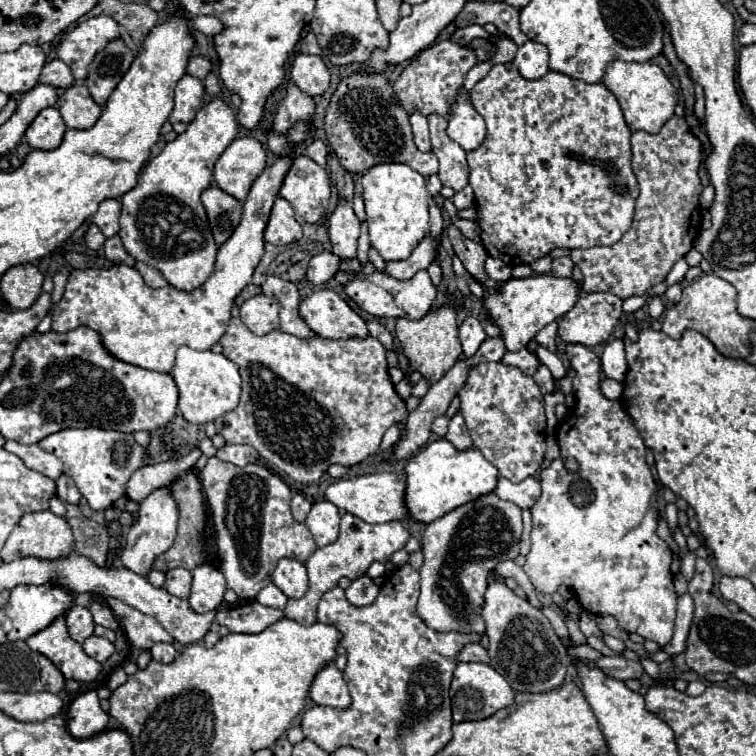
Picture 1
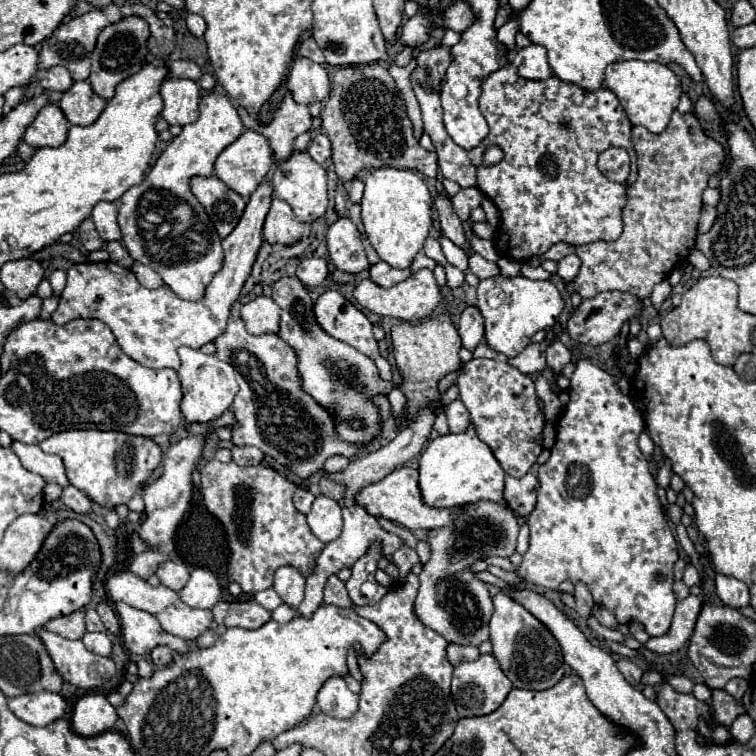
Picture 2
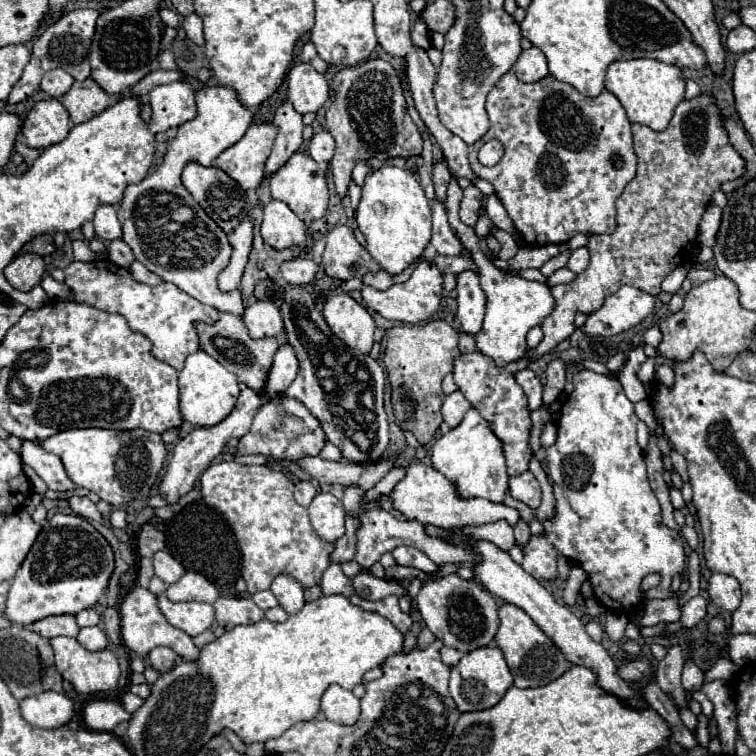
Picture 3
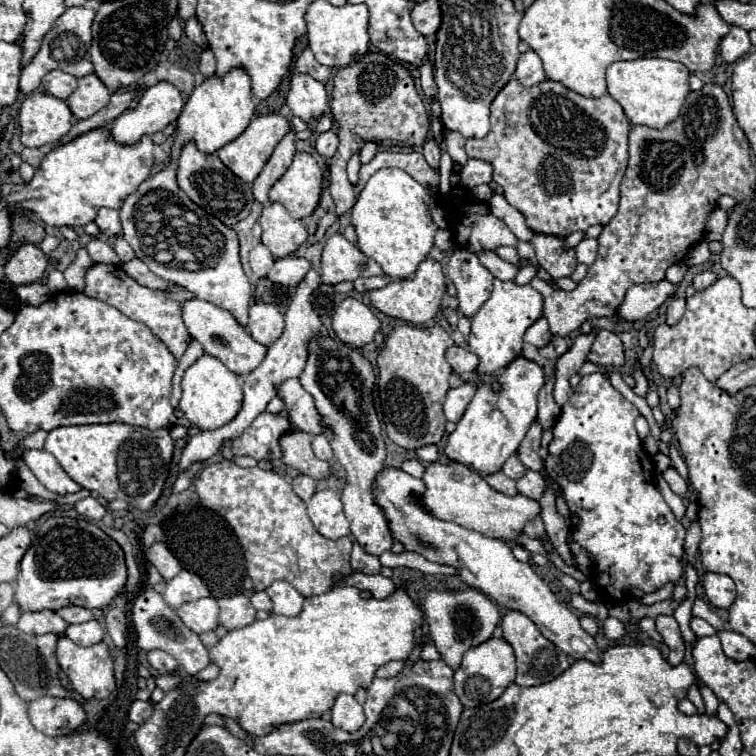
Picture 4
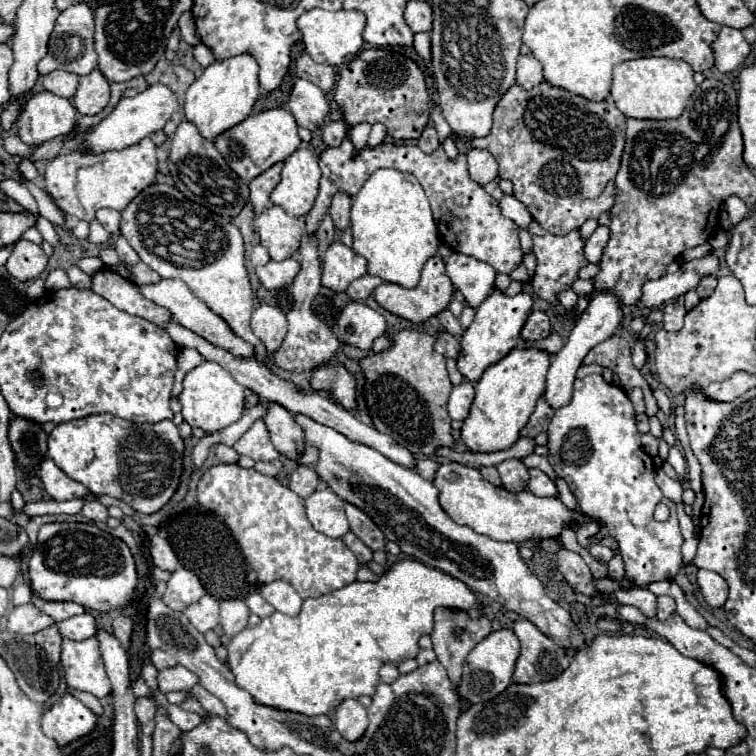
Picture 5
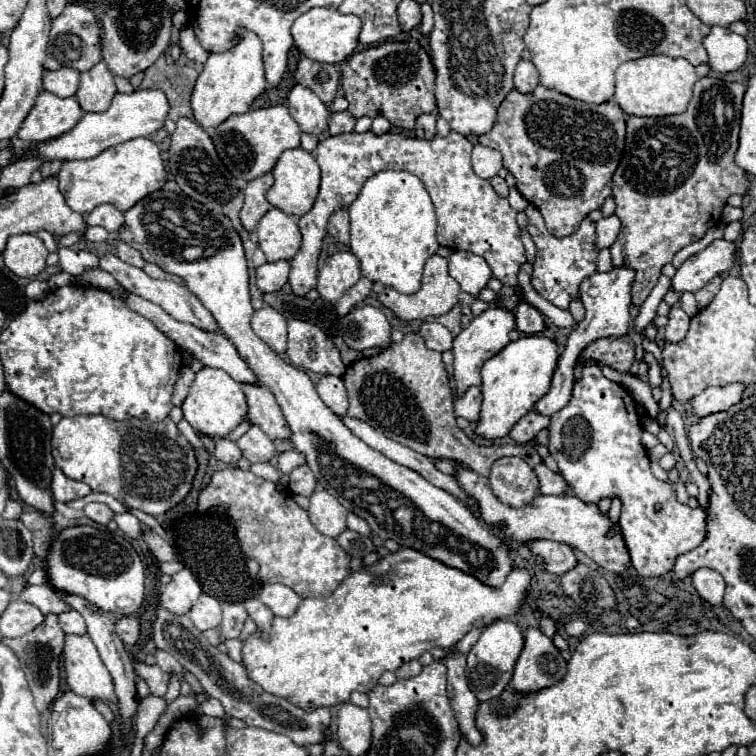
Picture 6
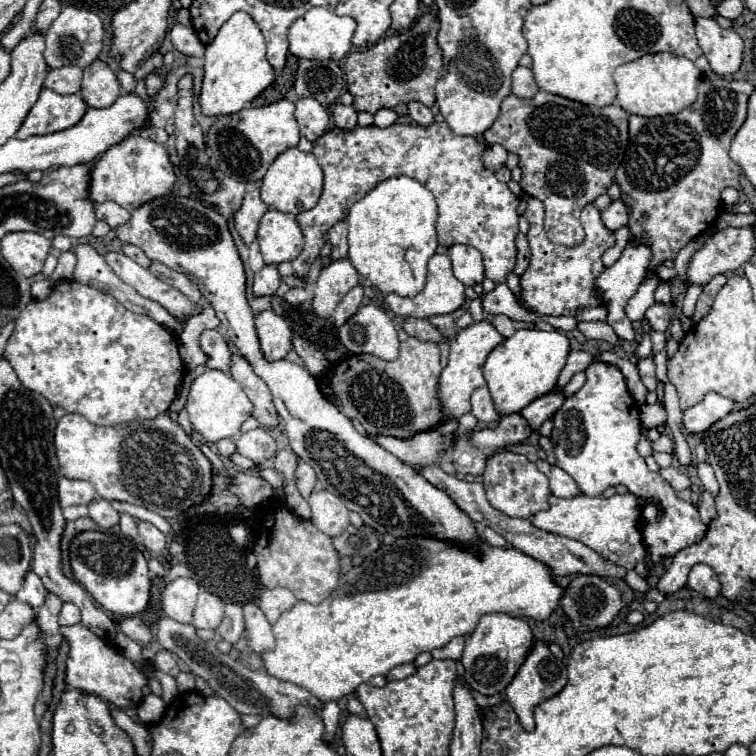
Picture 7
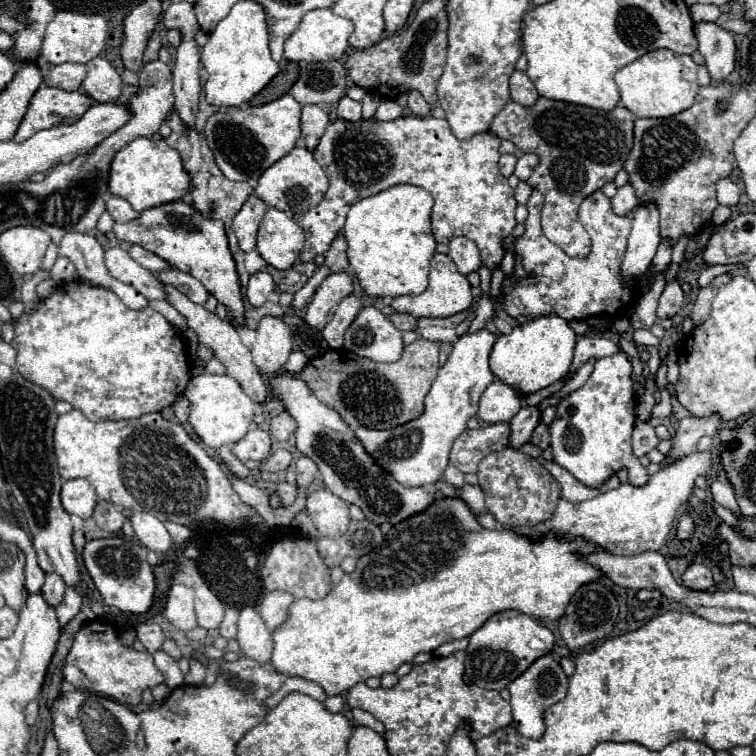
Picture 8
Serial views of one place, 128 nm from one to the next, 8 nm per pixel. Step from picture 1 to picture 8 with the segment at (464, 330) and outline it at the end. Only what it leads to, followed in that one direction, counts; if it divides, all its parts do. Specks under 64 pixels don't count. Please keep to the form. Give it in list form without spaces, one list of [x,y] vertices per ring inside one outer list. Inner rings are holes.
[[[454,238],[450,244],[448,244],[448,256],[454,260],[456,268],[460,274],[470,274],[470,272],[476,272],[480,266],[482,266],[482,260],[480,260],[480,252],[476,248],[476,244],[468,238]]]

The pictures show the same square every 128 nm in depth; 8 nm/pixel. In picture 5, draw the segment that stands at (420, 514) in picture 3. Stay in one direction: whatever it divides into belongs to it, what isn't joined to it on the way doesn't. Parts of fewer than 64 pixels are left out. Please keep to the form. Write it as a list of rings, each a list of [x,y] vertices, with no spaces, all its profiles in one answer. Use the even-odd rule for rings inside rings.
[[[458,462],[440,464],[436,470],[434,486],[438,488],[438,500],[444,512],[462,526],[470,526],[474,532],[484,534],[492,540],[510,540],[510,542],[526,542],[534,538],[554,538],[562,532],[564,522],[572,522],[572,518],[582,524],[586,520],[584,514],[576,514],[568,510],[558,498],[538,498],[530,492],[508,492],[504,488],[496,488],[486,482],[478,470],[462,466]]]

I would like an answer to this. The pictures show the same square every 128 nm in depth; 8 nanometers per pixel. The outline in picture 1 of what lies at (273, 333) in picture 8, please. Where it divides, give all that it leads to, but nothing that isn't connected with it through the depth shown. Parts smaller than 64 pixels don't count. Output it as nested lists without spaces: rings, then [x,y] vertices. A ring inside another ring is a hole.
[[[258,294],[240,306],[242,322],[258,336],[264,336],[278,328],[278,312],[280,304],[264,294]]]

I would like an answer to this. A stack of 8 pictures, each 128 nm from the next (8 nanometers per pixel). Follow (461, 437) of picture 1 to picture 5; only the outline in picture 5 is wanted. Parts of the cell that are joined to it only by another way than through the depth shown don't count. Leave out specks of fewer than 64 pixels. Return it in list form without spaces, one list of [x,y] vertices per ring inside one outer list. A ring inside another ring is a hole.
[[[462,382],[452,388],[450,398],[448,398],[448,414],[452,420],[464,420],[470,412],[474,400],[474,386],[470,382]]]

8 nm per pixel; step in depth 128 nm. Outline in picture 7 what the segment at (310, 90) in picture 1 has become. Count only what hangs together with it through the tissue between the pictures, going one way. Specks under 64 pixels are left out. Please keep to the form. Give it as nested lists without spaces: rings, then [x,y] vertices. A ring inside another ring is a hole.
[[[300,96],[296,100],[296,120],[302,136],[306,136],[310,142],[318,140],[330,124],[330,116],[326,108],[316,98],[308,98],[308,96]]]

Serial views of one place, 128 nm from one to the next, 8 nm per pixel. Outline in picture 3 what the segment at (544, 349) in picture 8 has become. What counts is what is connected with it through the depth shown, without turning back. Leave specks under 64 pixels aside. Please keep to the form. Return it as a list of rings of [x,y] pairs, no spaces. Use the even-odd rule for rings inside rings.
[[[520,370],[516,372],[516,382],[524,388],[524,394],[530,400],[530,410],[538,410],[542,406],[542,384],[540,378],[532,370]],[[470,408],[460,426],[434,442],[430,460],[436,472],[452,480],[460,498],[486,498],[498,504],[504,502],[504,492],[508,490],[508,474],[502,454],[502,442],[492,434],[488,422],[478,414],[478,410]]]

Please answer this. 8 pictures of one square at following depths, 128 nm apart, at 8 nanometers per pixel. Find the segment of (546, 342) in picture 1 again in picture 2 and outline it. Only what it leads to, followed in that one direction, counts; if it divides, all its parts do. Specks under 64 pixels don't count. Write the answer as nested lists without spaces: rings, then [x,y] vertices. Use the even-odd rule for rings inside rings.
[[[554,340],[548,346],[546,360],[548,360],[548,366],[552,368],[552,372],[554,374],[560,374],[560,370],[570,362],[570,352],[568,352],[568,348],[560,340]]]

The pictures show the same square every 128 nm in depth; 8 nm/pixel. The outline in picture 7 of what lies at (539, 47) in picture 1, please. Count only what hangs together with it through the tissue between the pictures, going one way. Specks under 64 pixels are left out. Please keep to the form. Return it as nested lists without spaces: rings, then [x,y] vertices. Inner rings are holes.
[[[518,66],[512,74],[512,92],[520,98],[532,98],[538,92],[534,82],[534,72],[526,66]]]

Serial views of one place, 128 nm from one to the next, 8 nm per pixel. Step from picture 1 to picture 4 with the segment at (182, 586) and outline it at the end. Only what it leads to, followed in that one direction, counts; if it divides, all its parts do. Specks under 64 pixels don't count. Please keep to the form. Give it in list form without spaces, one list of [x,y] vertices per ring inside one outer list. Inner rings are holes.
[[[162,542],[152,544],[152,548],[146,552],[146,558],[158,568],[158,572],[162,574],[162,578],[168,582],[172,580],[178,572],[180,572],[180,564],[178,560],[168,552],[168,548]]]

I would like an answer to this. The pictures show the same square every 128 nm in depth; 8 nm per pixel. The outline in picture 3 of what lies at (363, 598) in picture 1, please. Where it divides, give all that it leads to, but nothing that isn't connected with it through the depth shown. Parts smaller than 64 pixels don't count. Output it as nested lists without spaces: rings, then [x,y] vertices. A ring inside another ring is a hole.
[[[350,486],[344,490],[344,498],[342,498],[342,504],[344,504],[344,510],[350,512],[350,514],[358,514],[360,520],[362,520],[362,528],[358,530],[358,552],[356,552],[356,562],[362,566],[360,574],[352,578],[352,586],[356,590],[356,594],[362,592],[364,586],[368,586],[372,590],[370,594],[370,600],[382,600],[390,594],[396,594],[396,596],[402,596],[404,594],[404,588],[400,584],[392,584],[388,580],[378,580],[370,574],[370,566],[376,564],[380,560],[382,554],[394,550],[396,546],[414,546],[418,548],[420,552],[424,552],[432,562],[437,565],[442,566],[448,563],[462,564],[463,562],[468,562],[468,564],[480,564],[480,552],[472,552],[468,548],[460,548],[460,546],[450,546],[446,544],[444,540],[440,538],[432,538],[424,532],[424,526],[414,522],[414,520],[398,520],[394,518],[390,512],[384,512],[378,504],[362,504],[362,490],[356,488],[356,486]]]

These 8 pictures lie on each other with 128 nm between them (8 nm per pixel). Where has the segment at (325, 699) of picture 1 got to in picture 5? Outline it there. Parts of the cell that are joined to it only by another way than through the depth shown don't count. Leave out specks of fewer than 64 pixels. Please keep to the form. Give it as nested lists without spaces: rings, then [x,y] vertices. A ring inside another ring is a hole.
[[[344,700],[336,706],[334,714],[334,728],[350,742],[358,740],[368,726],[366,708],[360,706],[356,700]]]

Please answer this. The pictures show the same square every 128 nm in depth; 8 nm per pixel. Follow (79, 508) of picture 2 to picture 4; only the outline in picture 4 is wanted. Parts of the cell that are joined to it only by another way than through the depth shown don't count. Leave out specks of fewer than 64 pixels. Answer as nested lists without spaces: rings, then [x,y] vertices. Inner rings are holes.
[[[88,496],[88,498],[80,500],[80,502],[76,502],[76,504],[74,504],[74,510],[76,510],[80,516],[88,518],[88,520],[102,520],[104,514],[106,514],[106,508],[104,508],[94,496]]]

